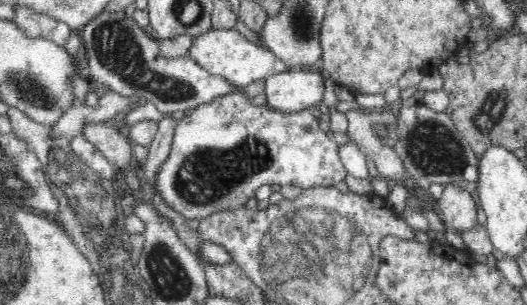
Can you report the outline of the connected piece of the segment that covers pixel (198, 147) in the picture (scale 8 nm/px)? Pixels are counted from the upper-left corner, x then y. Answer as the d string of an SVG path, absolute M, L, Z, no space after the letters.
M242 89L226 93L198 105L190 115L177 120L172 150L154 175L153 189L174 213L186 219L201 220L214 213L244 207L246 201L222 199L244 197L249 200L255 197L258 187L266 184L296 185L302 189L336 188L349 174L340 161L339 147L330 134L320 129L311 109L284 113L282 109L271 109L267 103L258 106Z

